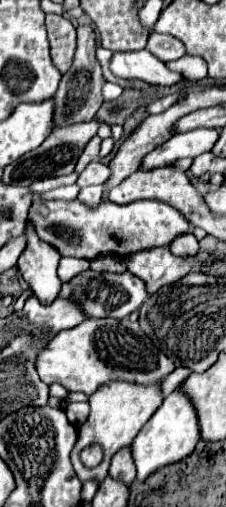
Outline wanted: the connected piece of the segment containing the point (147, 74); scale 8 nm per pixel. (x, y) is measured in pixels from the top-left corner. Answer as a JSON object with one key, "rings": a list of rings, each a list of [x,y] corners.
{"rings":[[[147,49],[137,53],[115,53],[111,59],[111,71],[117,77],[125,79],[141,79],[151,85],[171,87],[175,83],[185,81],[179,73],[169,71],[163,61],[151,55]]]}

